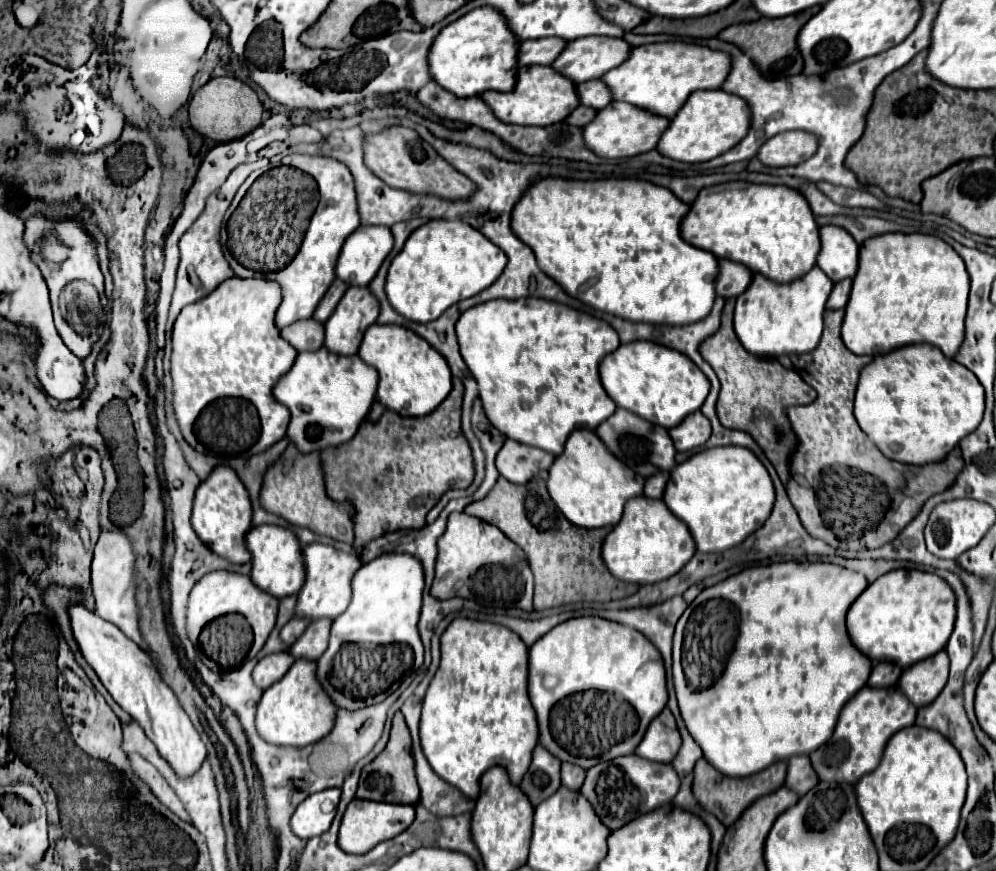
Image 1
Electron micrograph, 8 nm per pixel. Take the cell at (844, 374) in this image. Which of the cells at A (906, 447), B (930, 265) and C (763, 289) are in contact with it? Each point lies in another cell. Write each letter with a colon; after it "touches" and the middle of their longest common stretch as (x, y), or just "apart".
A: touches (871, 438)
B: touches (843, 340)
C: touches (819, 338)

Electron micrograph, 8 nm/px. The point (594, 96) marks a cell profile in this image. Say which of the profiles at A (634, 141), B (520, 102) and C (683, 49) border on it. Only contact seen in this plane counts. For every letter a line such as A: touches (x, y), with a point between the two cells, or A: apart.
A: touches (605, 106)
B: touches (578, 95)
C: touches (608, 88)

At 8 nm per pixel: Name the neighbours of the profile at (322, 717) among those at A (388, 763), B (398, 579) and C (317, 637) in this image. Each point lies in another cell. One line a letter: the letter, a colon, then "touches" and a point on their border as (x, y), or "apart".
A: apart
B: touches (317, 676)
C: touches (307, 658)

